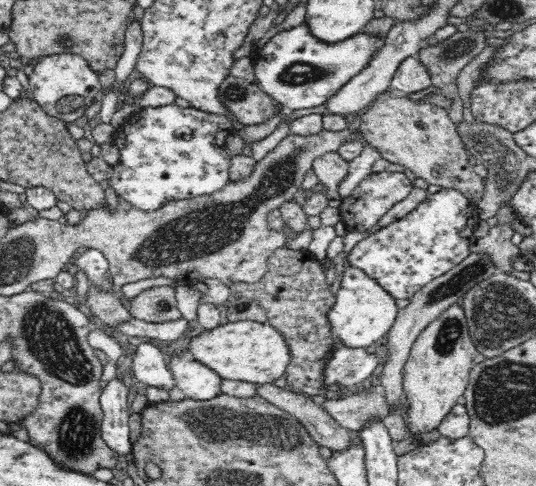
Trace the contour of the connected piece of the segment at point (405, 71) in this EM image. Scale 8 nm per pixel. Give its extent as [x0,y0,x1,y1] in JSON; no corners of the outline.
[386,56,432,94]

